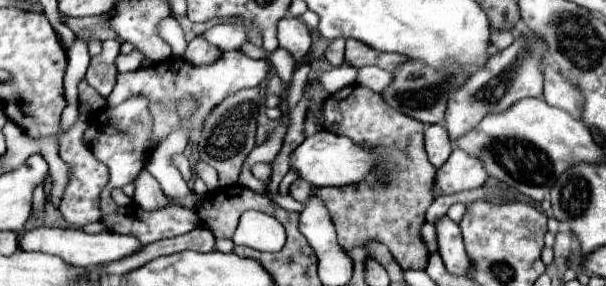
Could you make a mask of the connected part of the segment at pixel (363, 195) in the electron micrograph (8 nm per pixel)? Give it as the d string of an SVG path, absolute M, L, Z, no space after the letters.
M356 84L342 88L326 100L322 106L322 124L328 132L348 136L356 144L366 144L368 148L386 152L386 156L394 156L394 160L406 168L406 172L402 172L402 168L390 166L386 172L374 176L374 180L366 180L366 184L314 190L330 210L338 232L338 244L352 244L354 248L368 240L378 240L390 248L402 270L424 270L428 264L428 250L420 240L420 226L426 221L426 208L434 200L436 178L436 168L430 164L424 150L424 124L402 116L402 112L394 112L384 104L378 92Z

